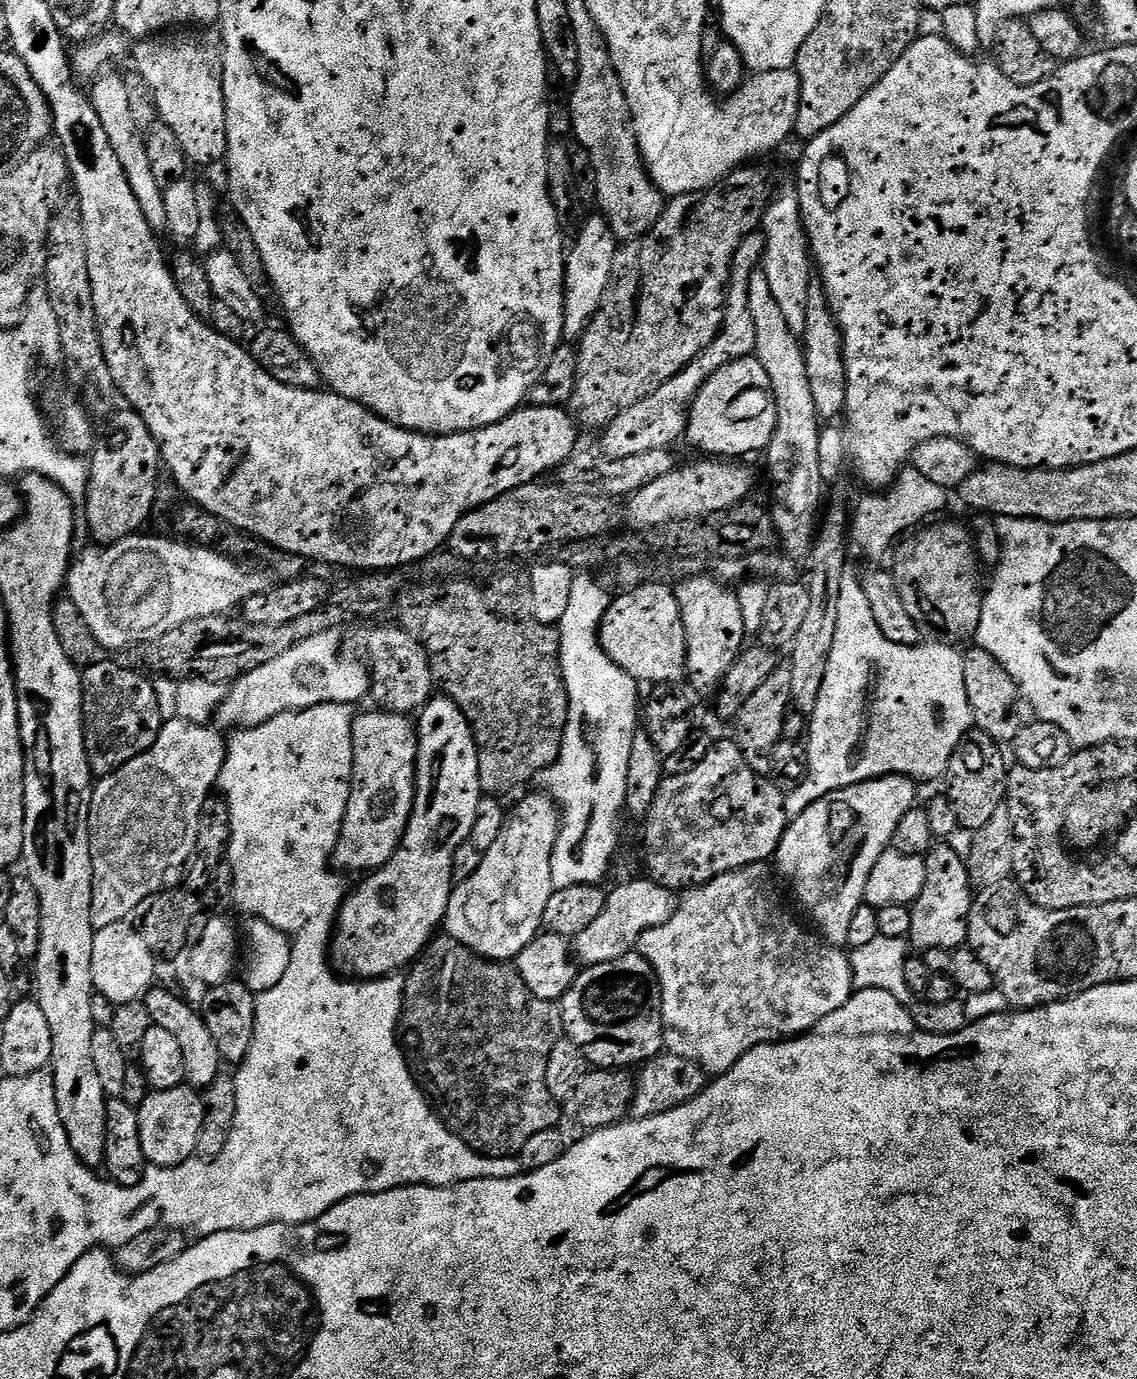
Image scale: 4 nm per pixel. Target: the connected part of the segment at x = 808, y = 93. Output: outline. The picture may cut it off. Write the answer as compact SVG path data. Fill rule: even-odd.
M830 4L828 16L818 22L799 51L796 71L801 101L810 100L820 110L828 101L836 114L849 112L896 64L894 4Z

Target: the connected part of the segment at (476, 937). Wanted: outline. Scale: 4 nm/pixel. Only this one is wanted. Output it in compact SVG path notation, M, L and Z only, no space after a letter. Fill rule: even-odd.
M497 841L480 856L480 865L473 870L472 876L466 877L461 884L459 881L453 887L450 906L444 915L442 928L454 938L458 938L462 946L466 946L471 952L482 954L486 960L512 962L542 932L543 914L554 891L552 871L550 866L494 866L495 846L498 846Z

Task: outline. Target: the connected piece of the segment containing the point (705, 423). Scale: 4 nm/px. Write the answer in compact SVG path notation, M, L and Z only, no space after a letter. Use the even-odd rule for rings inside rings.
M751 356L742 360L734 361L729 365L722 367L716 371L702 386L698 392L697 397L692 403L691 411L694 415L694 426L691 426L694 430L694 434L698 434L698 440L704 442L704 452L710 454L720 454L716 452L733 452L736 456L750 456L754 454L754 428L744 428L740 426L736 420L738 416L755 415L753 411L743 411L739 404L736 403L738 396L742 393L747 393L755 390L771 391L773 384L764 370L764 366L760 364L756 357Z

